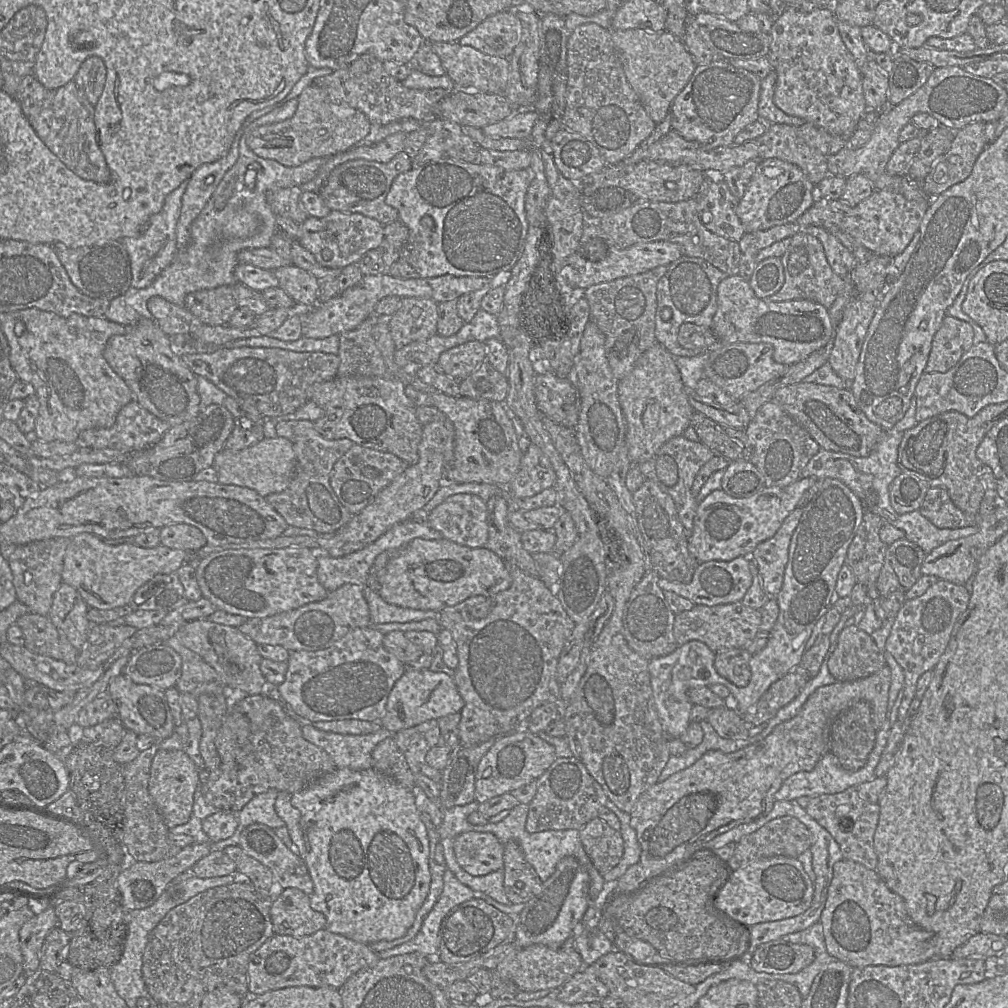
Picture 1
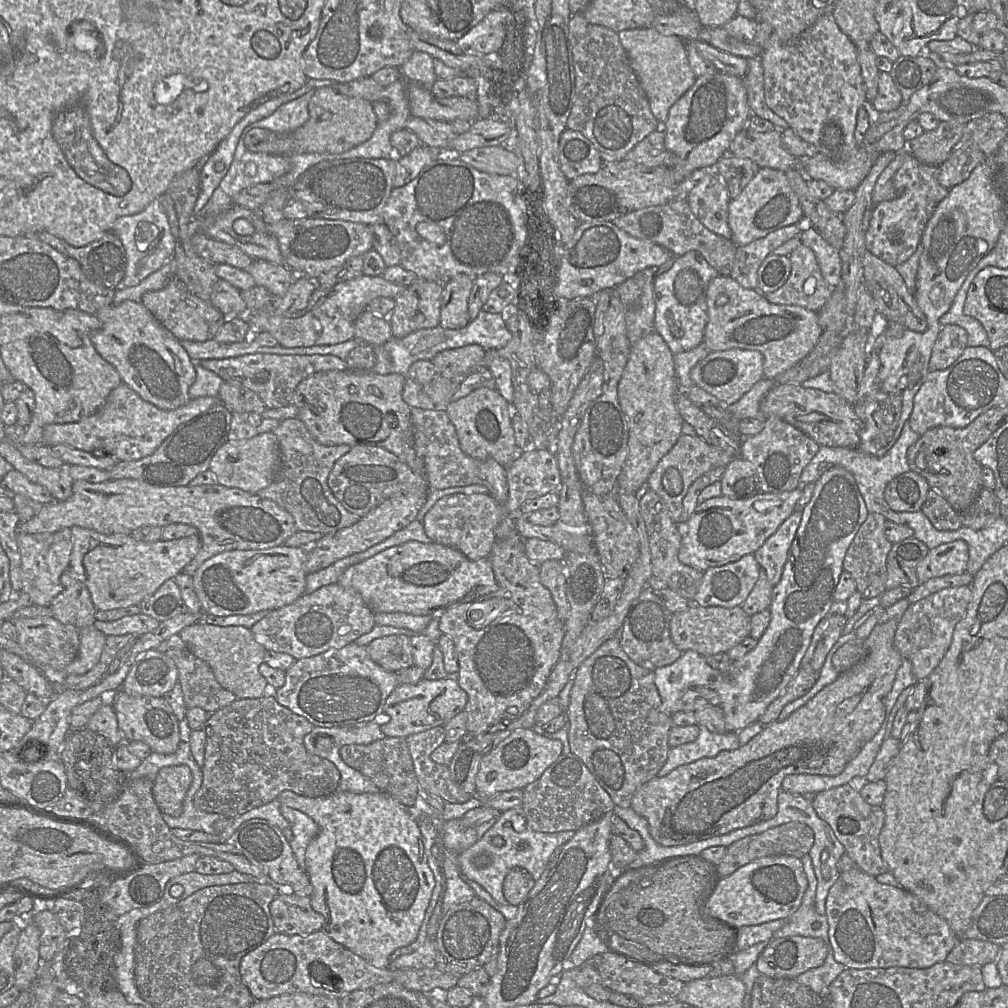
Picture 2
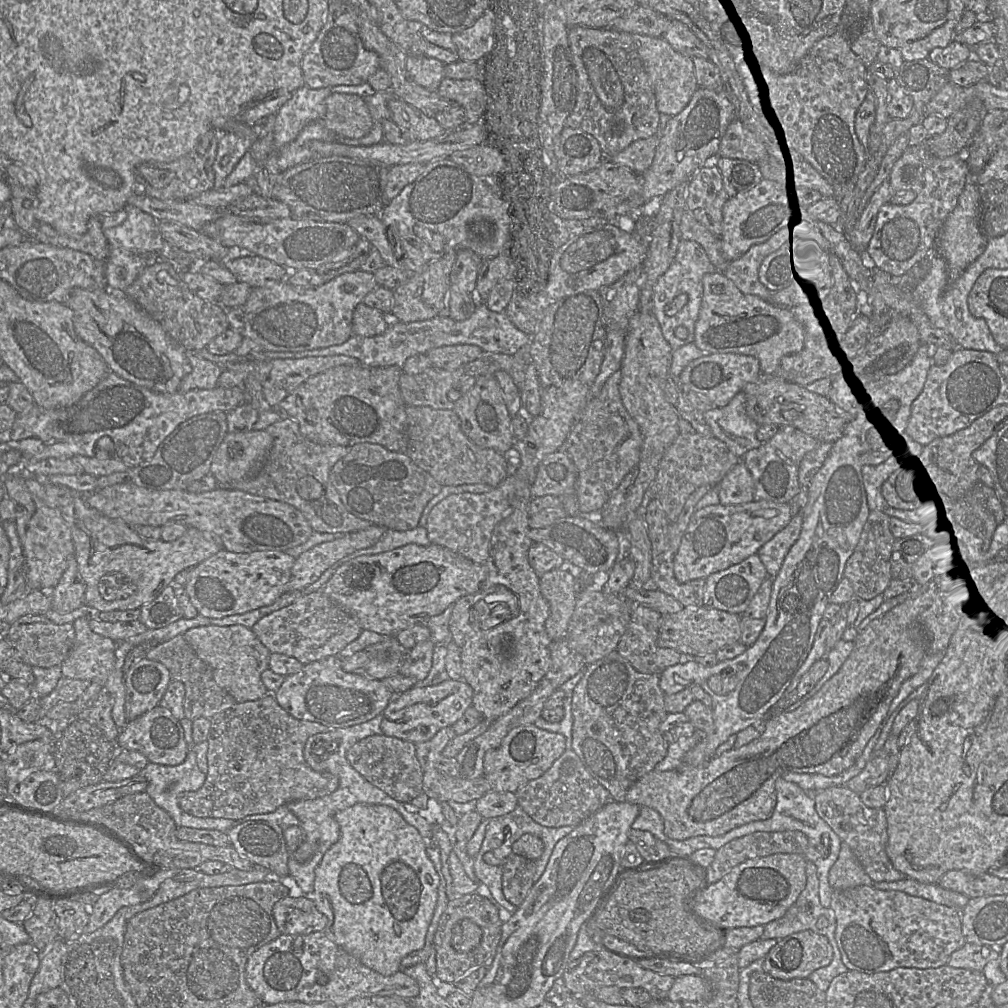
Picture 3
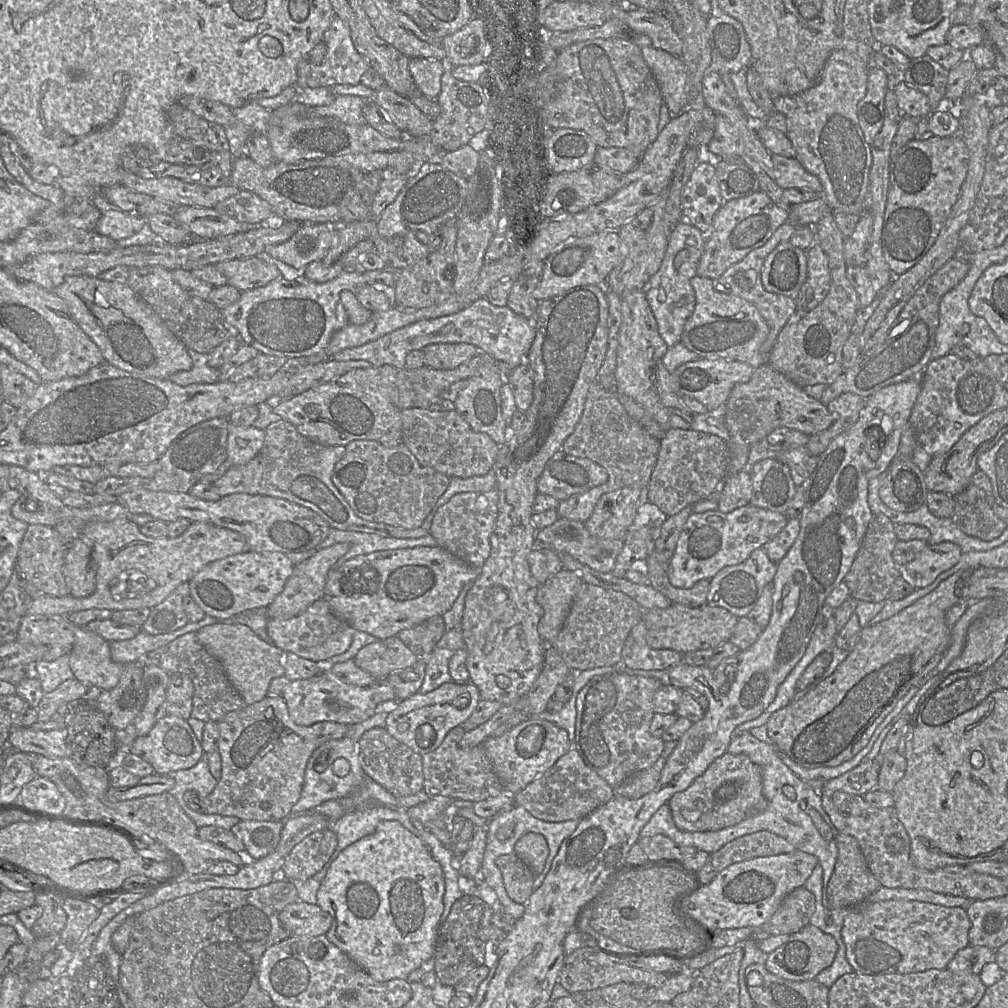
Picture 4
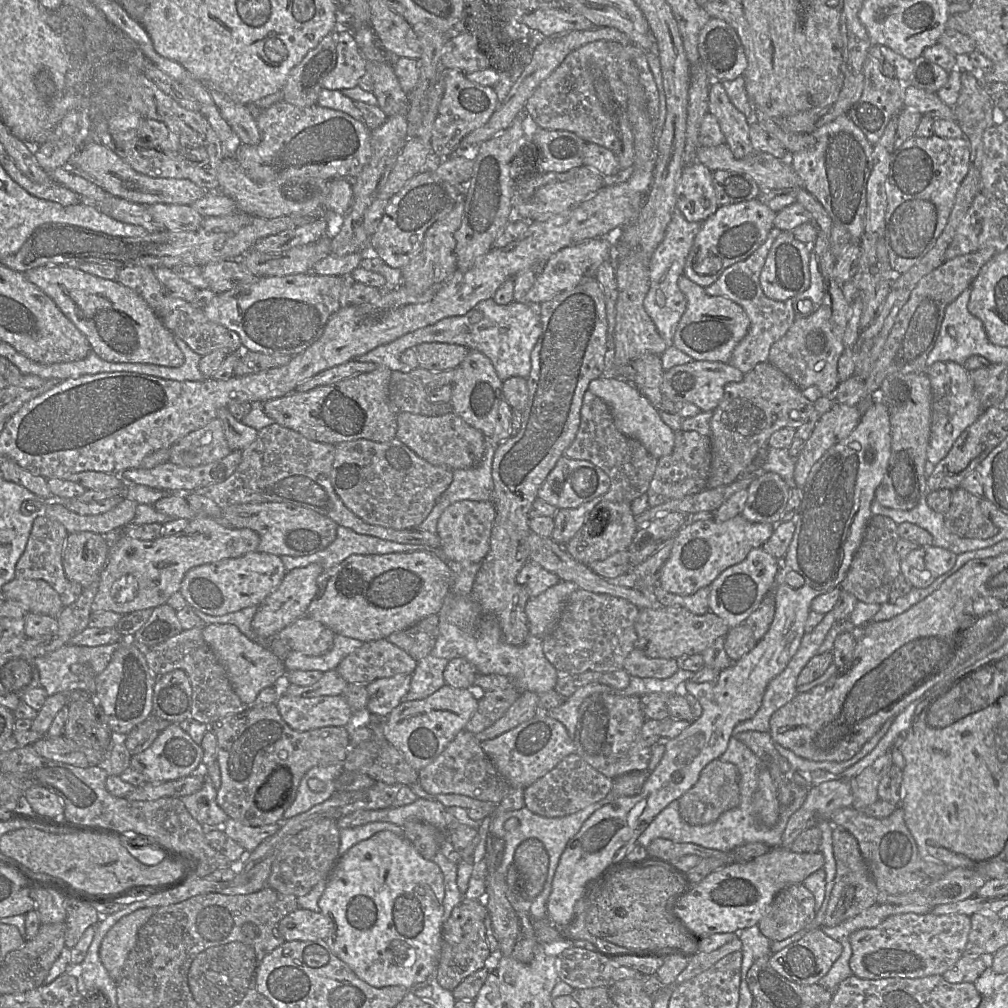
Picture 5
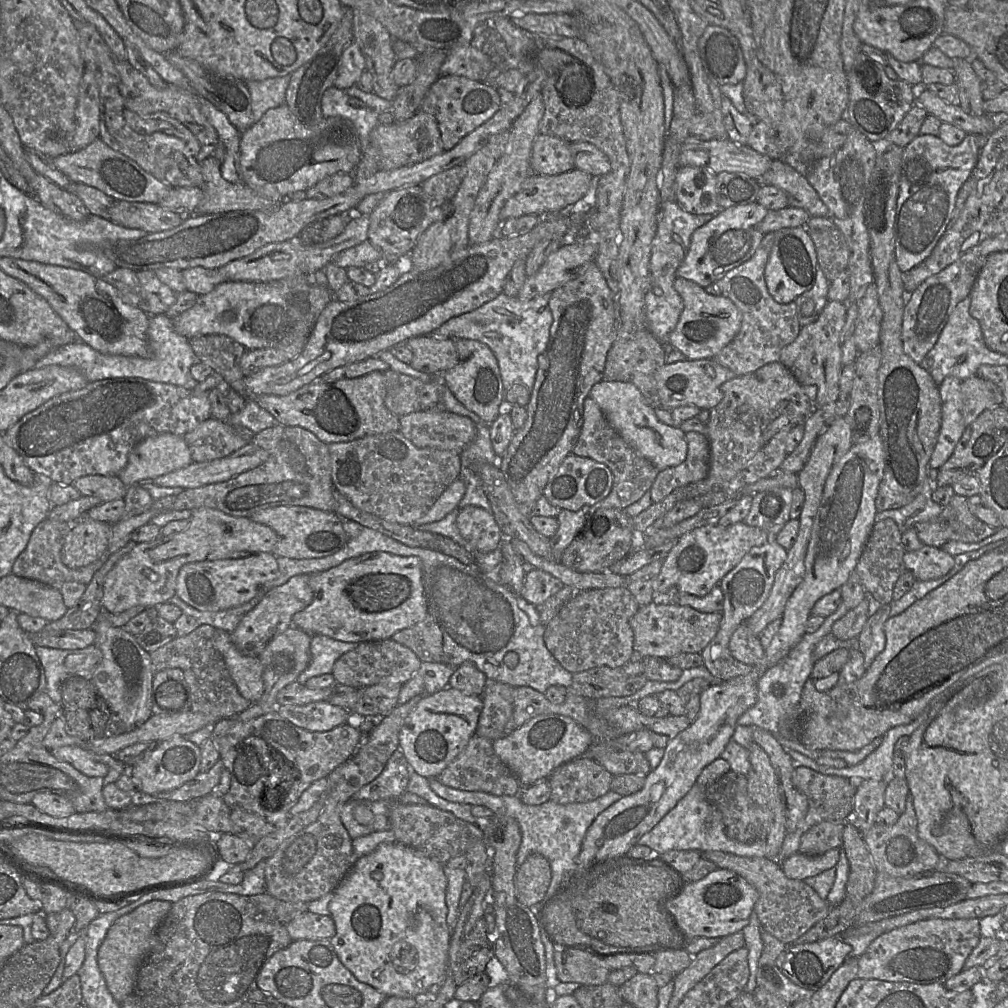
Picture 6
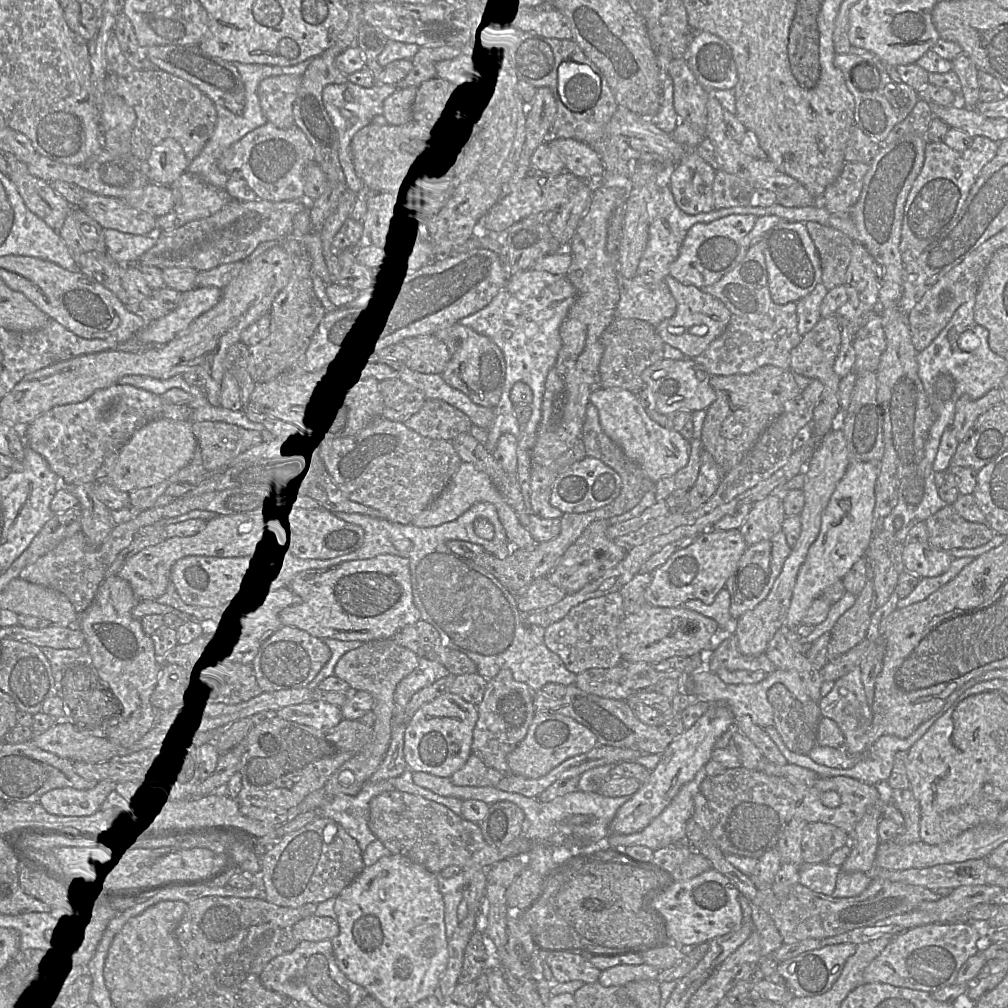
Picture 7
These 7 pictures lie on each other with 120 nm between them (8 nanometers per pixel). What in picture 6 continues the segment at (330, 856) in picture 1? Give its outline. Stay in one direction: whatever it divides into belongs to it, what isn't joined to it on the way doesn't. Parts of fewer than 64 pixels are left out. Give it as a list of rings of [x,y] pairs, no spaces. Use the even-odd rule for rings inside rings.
[[[398,842],[380,844],[371,853],[357,858],[332,892],[328,907],[336,927],[330,943],[341,963],[357,980],[387,997],[414,998],[431,987],[439,987],[448,973],[452,931],[446,922],[446,887],[442,864]]]

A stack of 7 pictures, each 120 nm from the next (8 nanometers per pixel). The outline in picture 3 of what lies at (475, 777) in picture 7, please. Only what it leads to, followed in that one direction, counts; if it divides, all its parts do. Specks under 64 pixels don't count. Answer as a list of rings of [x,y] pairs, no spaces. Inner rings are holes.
[[[452,727],[442,728],[429,741],[416,744],[416,755],[423,773],[423,793],[439,802],[453,800],[458,803],[467,803],[478,800],[491,791],[491,787],[484,776],[471,780],[460,777],[456,758],[447,758],[443,755],[443,749],[455,736],[456,733]]]

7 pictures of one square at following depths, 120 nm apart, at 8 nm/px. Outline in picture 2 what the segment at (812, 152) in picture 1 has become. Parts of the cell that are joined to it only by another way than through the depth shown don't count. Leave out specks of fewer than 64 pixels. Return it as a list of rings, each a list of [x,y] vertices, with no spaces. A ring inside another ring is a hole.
[[[745,128],[737,133],[730,144],[729,155],[749,158],[760,168],[782,171],[799,168],[803,171],[803,159],[793,156],[782,142],[782,131],[755,132]]]

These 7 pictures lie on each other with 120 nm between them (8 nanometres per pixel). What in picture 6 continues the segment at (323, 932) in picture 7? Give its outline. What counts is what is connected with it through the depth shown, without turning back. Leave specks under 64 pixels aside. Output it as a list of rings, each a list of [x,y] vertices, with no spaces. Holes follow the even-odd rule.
[[[306,911],[287,925],[287,931],[293,941],[331,939],[336,927],[330,915],[314,914]]]

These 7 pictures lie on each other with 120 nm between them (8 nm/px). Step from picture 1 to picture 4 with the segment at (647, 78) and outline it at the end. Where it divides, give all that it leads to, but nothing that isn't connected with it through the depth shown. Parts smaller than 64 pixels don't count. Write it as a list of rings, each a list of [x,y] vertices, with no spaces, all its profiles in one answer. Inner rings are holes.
[[[642,46],[645,62],[659,85],[663,102],[667,105],[671,118],[682,113],[687,107],[687,67],[680,57],[662,49]]]

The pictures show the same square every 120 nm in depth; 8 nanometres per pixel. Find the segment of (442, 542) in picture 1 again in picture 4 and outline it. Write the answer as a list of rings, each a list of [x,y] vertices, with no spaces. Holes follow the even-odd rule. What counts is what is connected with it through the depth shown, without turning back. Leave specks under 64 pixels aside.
[[[439,546],[376,551],[369,554],[355,556],[347,561],[339,563],[337,567],[334,567],[333,565],[331,570],[328,572],[322,598],[328,602],[332,613],[337,618],[347,623],[355,630],[366,632],[377,639],[384,639],[391,636],[396,636],[401,630],[418,625],[432,617],[442,616],[451,608],[462,588],[467,584],[473,583],[478,577],[479,569],[480,568],[472,567]]]

